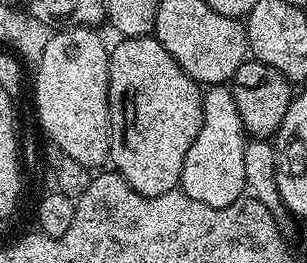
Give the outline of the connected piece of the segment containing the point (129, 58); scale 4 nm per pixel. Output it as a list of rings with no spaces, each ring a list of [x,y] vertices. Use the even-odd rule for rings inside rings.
[[[154,36],[147,38],[121,37],[120,43],[111,47],[108,56],[108,120],[110,137],[108,153],[115,173],[120,174],[142,196],[162,196],[177,189],[182,176],[182,164],[186,164],[186,152],[202,128],[202,104],[204,95],[201,83],[196,82],[185,70],[162,48]]]

